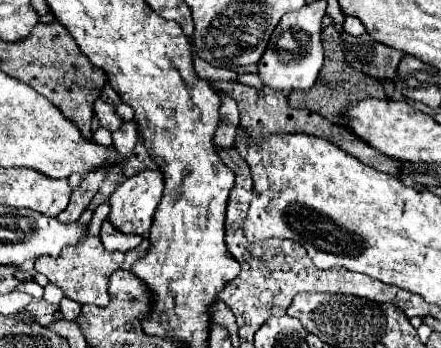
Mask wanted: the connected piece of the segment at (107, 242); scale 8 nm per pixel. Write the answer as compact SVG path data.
M109 221L103 223L99 237L107 251L123 251L123 253L135 249L143 241L141 235L121 235L121 231L115 231L115 227Z

